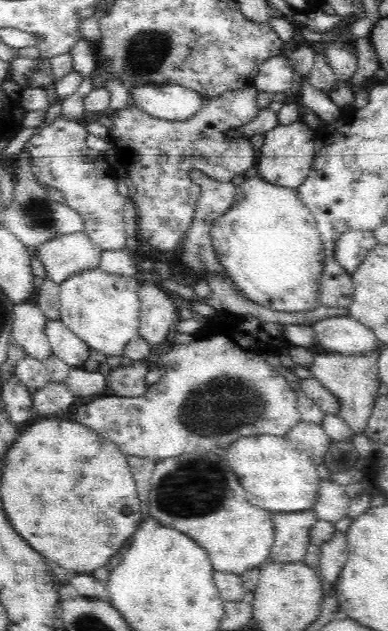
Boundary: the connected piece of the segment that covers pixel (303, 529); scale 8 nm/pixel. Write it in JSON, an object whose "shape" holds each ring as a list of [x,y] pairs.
{"shape":[[[313,510],[289,513],[274,513],[274,544],[269,561],[279,563],[303,562],[306,550],[310,546],[309,532],[317,522]]]}

